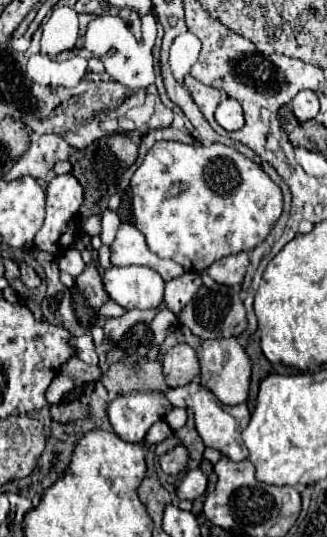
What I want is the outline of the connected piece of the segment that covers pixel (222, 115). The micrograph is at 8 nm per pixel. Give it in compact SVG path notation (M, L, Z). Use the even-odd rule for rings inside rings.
M226 97L226 99L220 101L214 117L216 117L216 123L218 123L222 129L226 129L228 133L238 131L238 129L244 127L242 107L240 107L240 103L238 103L236 99L232 99L232 97Z

